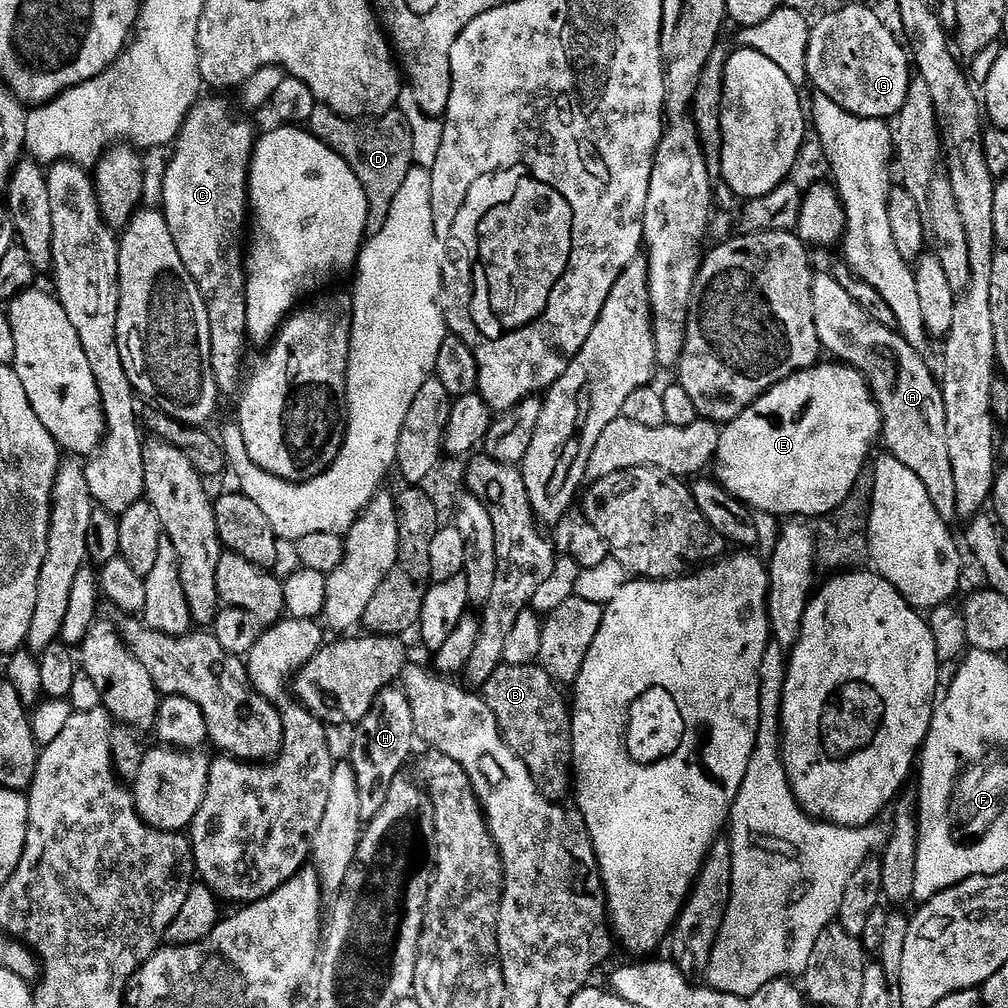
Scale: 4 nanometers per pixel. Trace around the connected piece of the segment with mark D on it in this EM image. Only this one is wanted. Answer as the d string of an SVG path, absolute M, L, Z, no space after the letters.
M318 106L314 114L310 114L306 128L354 170L358 182L362 182L362 190L366 190L366 233L369 237L382 234L382 226L386 226L386 218L390 218L390 206L394 206L394 198L402 182L406 182L406 174L414 167L411 131L400 112L393 110L375 122L365 122L347 120L329 108Z

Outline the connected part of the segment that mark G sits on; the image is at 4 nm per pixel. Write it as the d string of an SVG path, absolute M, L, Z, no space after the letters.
M854 4L828 14L811 27L806 52L809 83L817 93L855 116L893 119L905 105L912 77L909 55L897 40L877 14L864 6Z

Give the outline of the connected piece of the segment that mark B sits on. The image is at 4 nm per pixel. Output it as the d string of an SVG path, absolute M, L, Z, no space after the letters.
M503 663L498 670L494 670L494 674L490 674L490 678L482 686L483 698L498 722L498 730L502 734L506 746L510 746L510 750L514 750L514 754L518 754L518 758L522 758L522 762L530 770L530 778L534 778L538 790L553 802L563 801L563 796L567 792L569 795L574 784L572 713L569 701L567 699L564 701L564 696L560 691L562 691L561 685L552 680L550 674L539 663L523 664L522 666Z

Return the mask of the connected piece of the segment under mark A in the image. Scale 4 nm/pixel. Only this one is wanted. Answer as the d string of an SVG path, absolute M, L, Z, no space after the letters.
M832 274L812 277L812 313L814 314L814 326L818 330L821 349L828 352L829 357L843 362L859 370L868 382L868 388L872 391L872 397L880 408L880 426L882 429L882 444L902 466L910 466L922 486L926 486L926 494L930 494L930 502L934 502L934 510L945 522L957 519L956 503L954 502L954 470L950 466L950 449L946 447L946 406L942 402L940 393L940 380L928 369L925 357L899 331L892 331L886 326L879 325L871 320L870 315L862 310L854 298L839 285Z

